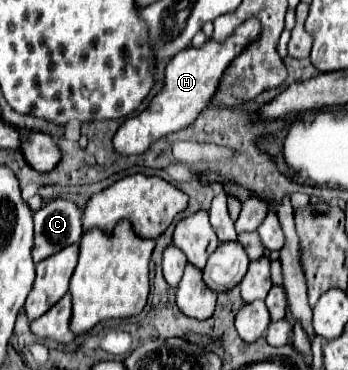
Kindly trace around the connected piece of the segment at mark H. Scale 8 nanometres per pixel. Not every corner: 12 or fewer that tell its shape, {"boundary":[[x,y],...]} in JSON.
{"boundary":[[246,21],[222,43],[180,51],[146,111],[112,145],[140,155],[194,123],[230,61],[260,35]]}

